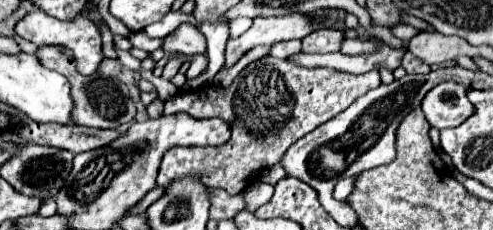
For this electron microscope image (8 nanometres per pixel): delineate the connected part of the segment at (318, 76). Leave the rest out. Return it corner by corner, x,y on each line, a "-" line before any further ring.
262,57
248,67
240,71
240,75
232,81
230,87
204,87
204,89
180,89
174,97
170,97
164,103
164,113
162,115
174,115
174,113
186,113
194,119
202,117
220,117
232,127
232,137
228,143
220,147
172,147
164,153
162,163
160,163
160,173
158,173
158,187
168,187
174,179
188,177
188,175
202,175
202,181
208,187
220,187
230,195
240,193
252,183
254,173
262,173
264,169
270,169
274,163
282,159
282,155
288,151
292,143
296,143
300,137
316,129
318,125
326,123
328,119
336,117
340,111
350,107
360,95
364,95
370,89
376,89
380,85
380,75
378,71
368,71
364,75
352,75
352,73
342,73
336,69
306,69
290,59
276,59
276,57

